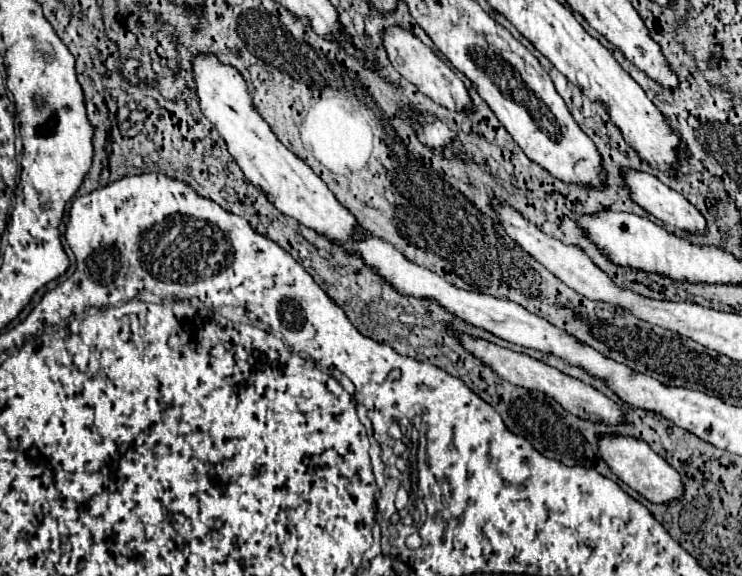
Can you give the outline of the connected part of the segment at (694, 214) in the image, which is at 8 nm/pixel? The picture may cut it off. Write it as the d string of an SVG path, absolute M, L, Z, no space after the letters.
M622 169L620 171L622 177L624 177L624 183L630 191L630 197L634 203L638 203L642 209L646 209L650 215L654 215L656 219L664 221L666 225L674 225L678 229L684 229L684 231L690 231L690 233L700 233L706 225L704 217L696 211L696 207L684 197L680 195L678 191L670 189L666 183L662 183L658 177L650 175L650 173L644 173L640 169Z

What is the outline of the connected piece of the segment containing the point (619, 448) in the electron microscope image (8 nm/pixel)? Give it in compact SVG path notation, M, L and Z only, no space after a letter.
M604 437L600 441L600 449L602 449L602 459L608 463L612 473L626 485L630 485L634 491L638 491L642 497L646 497L650 503L660 505L682 499L684 495L682 477L676 475L676 469L668 465L660 455L656 455L646 443L628 437Z

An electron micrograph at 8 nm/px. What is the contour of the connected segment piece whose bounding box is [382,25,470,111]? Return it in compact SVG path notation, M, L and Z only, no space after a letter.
M388 25L382 31L382 41L384 41L384 49L388 53L388 59L392 63L392 67L410 83L414 83L418 87L418 91L422 91L424 95L428 95L434 103L444 105L450 111L462 111L470 107L470 97L468 91L464 87L464 83L456 77L456 73L428 47L424 45L412 31L400 27L400 25Z

